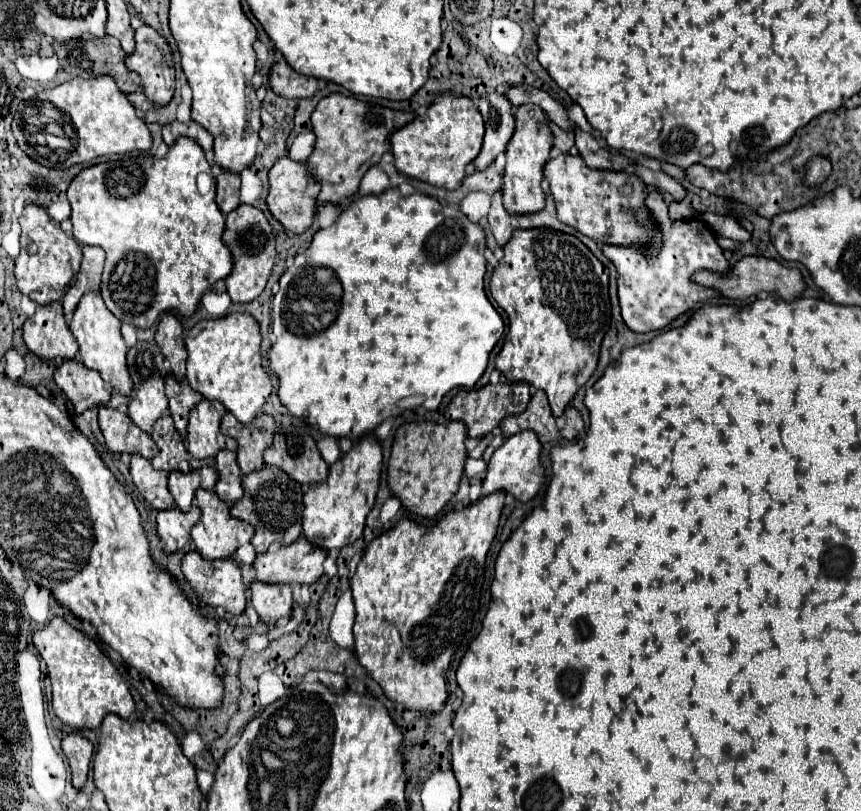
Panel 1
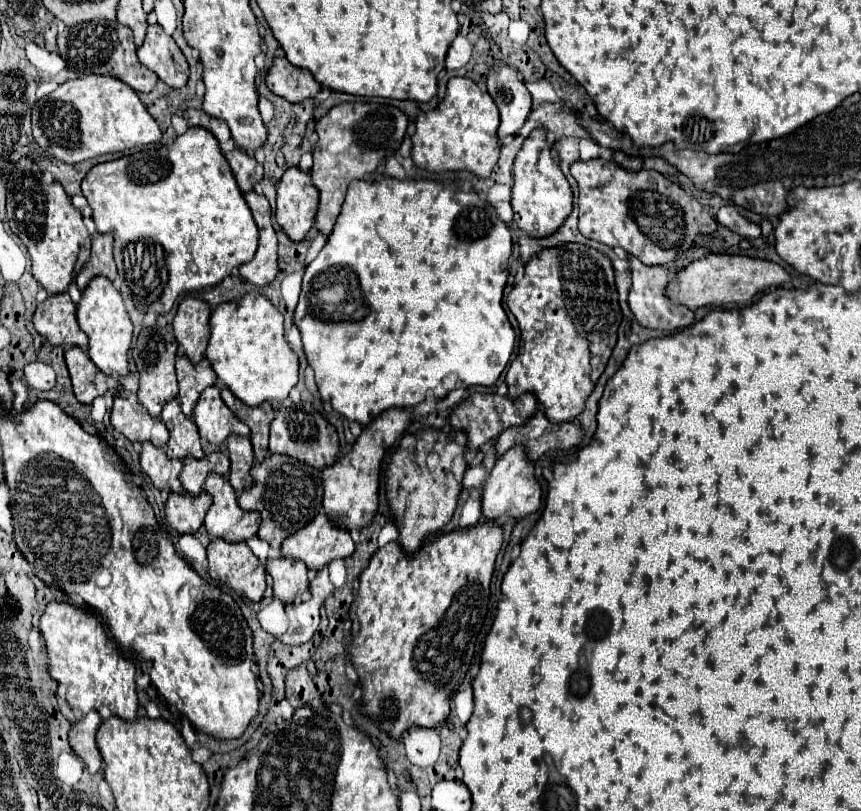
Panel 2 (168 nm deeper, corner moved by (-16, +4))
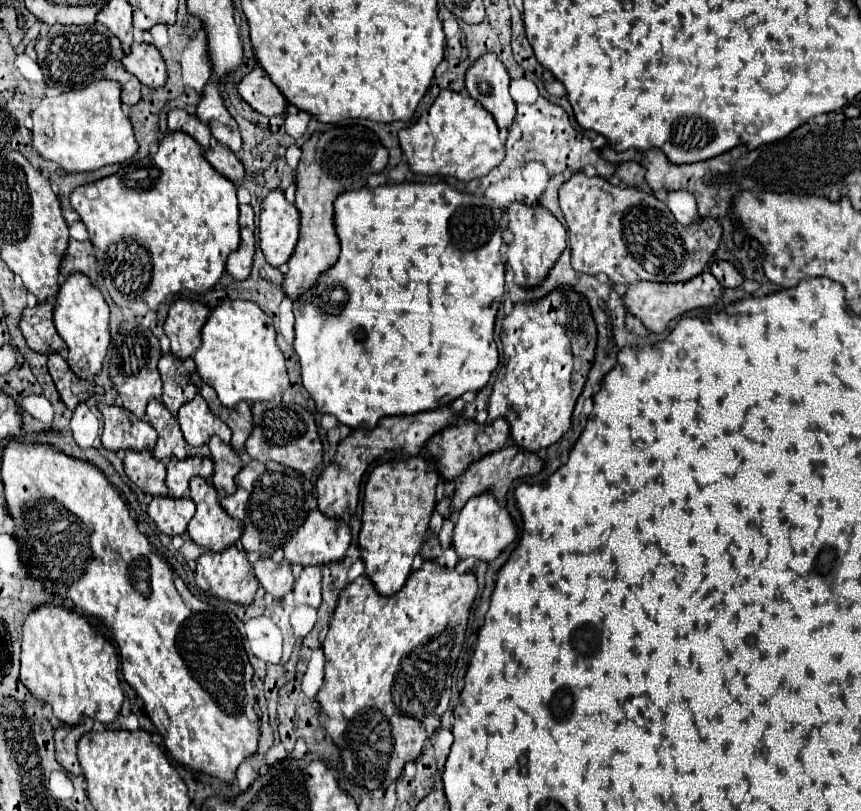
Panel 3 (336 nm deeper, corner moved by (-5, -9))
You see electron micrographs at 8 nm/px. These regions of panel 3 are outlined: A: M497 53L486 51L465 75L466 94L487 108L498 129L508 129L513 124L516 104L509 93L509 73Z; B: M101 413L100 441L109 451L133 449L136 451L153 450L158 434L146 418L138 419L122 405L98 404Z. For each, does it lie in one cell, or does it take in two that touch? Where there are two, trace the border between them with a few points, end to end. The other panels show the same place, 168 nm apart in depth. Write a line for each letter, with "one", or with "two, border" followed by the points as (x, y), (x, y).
A: one
B: one

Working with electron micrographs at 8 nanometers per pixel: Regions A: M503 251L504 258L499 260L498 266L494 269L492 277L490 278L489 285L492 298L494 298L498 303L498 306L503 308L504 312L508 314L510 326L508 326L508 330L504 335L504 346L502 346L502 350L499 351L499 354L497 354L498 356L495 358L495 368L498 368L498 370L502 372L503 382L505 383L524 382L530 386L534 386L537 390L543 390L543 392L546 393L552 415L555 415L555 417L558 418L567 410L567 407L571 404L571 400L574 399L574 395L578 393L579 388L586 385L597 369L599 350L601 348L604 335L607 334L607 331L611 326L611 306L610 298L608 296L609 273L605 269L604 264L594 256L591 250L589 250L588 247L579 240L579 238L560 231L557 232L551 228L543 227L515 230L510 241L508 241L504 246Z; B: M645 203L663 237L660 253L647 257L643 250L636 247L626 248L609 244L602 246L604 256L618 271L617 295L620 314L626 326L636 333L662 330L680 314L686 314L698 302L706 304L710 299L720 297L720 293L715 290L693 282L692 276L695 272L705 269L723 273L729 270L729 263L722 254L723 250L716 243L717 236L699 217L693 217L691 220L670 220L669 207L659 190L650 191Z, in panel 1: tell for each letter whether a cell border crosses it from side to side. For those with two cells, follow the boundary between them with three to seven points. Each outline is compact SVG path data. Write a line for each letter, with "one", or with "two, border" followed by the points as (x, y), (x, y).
A: one
B: one

